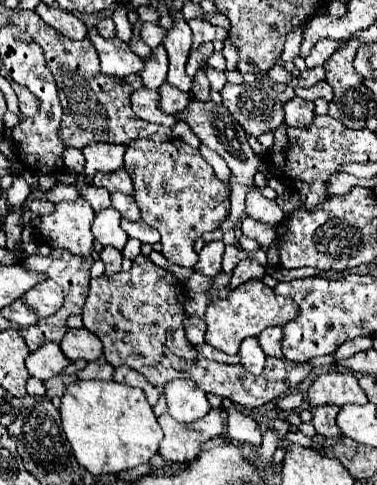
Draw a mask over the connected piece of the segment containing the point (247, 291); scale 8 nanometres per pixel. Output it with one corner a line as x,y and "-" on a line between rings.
248,280
240,284
230,298
218,300
214,304
208,304
204,320
208,324
206,332
206,344
210,344
216,350
222,350
226,354
236,354
240,348
240,342
250,336
258,336
264,328
270,326
284,326
290,320
294,320
298,314
298,304
290,298
276,296
272,288
262,284
262,280

